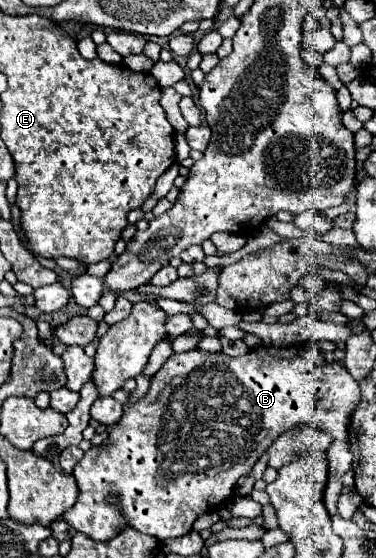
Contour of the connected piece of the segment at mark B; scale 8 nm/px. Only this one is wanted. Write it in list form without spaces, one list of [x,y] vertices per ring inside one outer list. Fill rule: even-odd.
[[[309,344],[305,346],[305,350],[293,350],[293,348],[265,348],[265,354],[261,354],[259,350],[251,350],[245,356],[239,358],[229,358],[229,366],[225,366],[225,354],[211,354],[211,352],[203,352],[203,350],[189,350],[189,352],[181,352],[181,354],[173,354],[171,360],[167,360],[167,364],[151,378],[151,386],[147,390],[147,394],[133,402],[133,404],[125,404],[123,416],[117,422],[117,426],[109,432],[109,438],[105,440],[103,448],[101,446],[91,446],[83,458],[75,464],[73,476],[77,480],[79,486],[79,500],[77,504],[63,512],[63,520],[75,528],[77,532],[97,540],[97,542],[107,542],[111,538],[115,538],[125,526],[135,528],[137,532],[149,534],[157,540],[167,540],[167,538],[179,538],[191,532],[191,526],[195,522],[195,518],[203,512],[207,512],[207,506],[221,506],[225,504],[237,486],[237,480],[241,476],[247,476],[253,468],[253,464],[259,460],[259,456],[273,444],[275,436],[281,436],[283,432],[287,432],[287,428],[291,428],[291,424],[303,424],[303,420],[315,420],[331,438],[347,438],[347,424],[351,422],[351,414],[355,410],[355,404],[359,402],[359,384],[357,380],[353,380],[353,376],[341,368],[339,364],[325,364],[321,350],[317,344]],[[109,496],[115,496],[119,500],[119,506],[111,506],[107,502]]]

